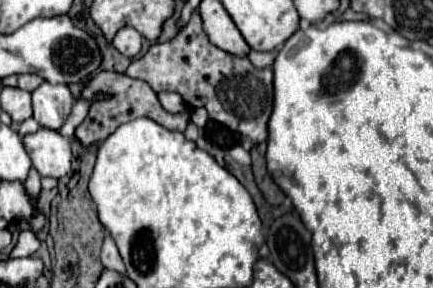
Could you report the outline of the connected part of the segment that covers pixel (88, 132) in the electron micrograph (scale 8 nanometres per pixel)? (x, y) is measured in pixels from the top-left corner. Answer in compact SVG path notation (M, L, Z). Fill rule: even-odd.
M104 71L104 73L98 73L96 77L92 77L88 81L86 89L82 91L82 97L90 97L96 91L112 93L114 97L108 99L108 101L96 101L96 103L92 103L88 117L76 129L76 137L82 141L82 145L92 145L96 141L104 141L118 125L122 125L126 121L132 121L136 117L150 117L156 123L160 123L160 125L164 125L166 129L172 129L172 131L184 131L186 125L190 123L190 113L188 111L184 111L184 113L168 113L168 111L164 111L162 105L160 105L160 101L158 101L158 97L156 97L156 93L152 91L152 87L146 81L132 79L132 77L114 73L114 71Z

